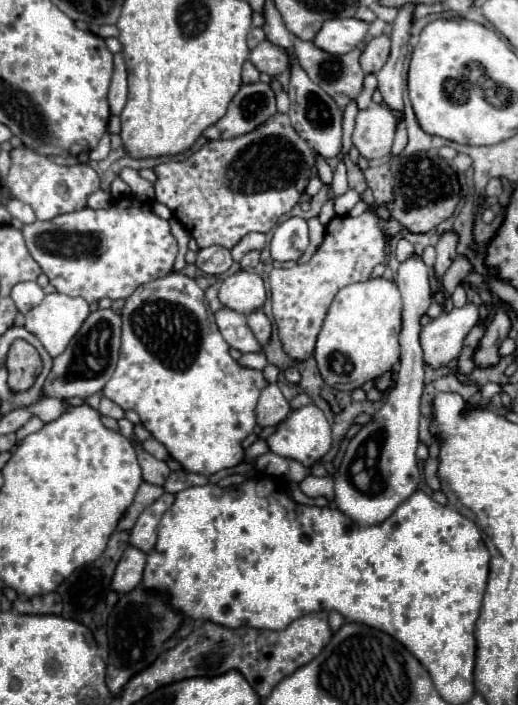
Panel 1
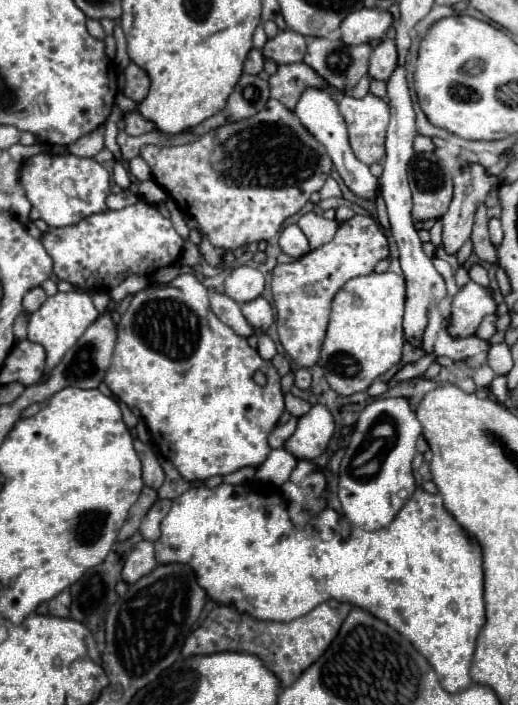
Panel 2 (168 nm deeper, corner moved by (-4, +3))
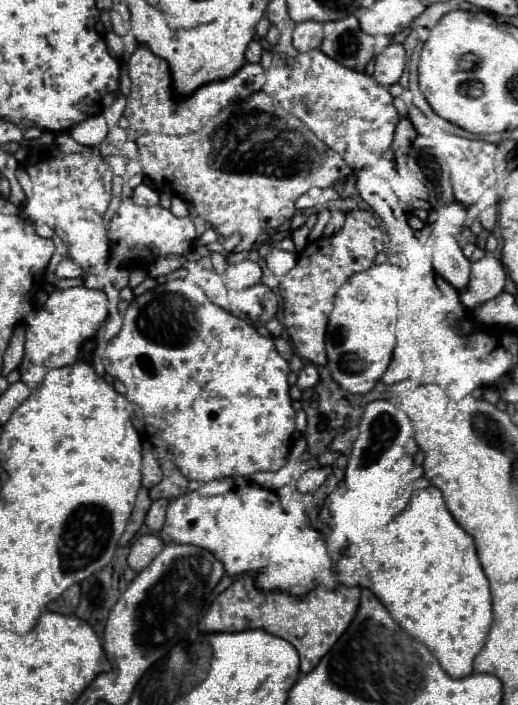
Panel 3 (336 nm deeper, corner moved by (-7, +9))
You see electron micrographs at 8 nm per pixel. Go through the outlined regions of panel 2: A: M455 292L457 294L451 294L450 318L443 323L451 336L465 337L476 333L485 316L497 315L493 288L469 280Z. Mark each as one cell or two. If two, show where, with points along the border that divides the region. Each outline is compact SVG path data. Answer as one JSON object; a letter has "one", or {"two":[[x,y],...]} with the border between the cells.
{"A":"one"}

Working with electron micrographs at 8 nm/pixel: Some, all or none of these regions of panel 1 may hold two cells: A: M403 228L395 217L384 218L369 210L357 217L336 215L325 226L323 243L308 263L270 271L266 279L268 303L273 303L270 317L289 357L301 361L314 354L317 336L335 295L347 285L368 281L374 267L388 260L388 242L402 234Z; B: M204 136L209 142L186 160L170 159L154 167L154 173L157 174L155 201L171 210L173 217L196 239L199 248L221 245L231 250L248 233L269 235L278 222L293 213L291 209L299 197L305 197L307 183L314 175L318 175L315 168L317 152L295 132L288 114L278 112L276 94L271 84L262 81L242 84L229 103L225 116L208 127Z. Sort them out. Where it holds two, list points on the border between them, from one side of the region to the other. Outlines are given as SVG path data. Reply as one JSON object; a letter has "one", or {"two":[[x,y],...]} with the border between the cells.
{"A":"one","B":{"two":[[278,112],[264,124],[245,134],[232,138],[209,140]]}}

